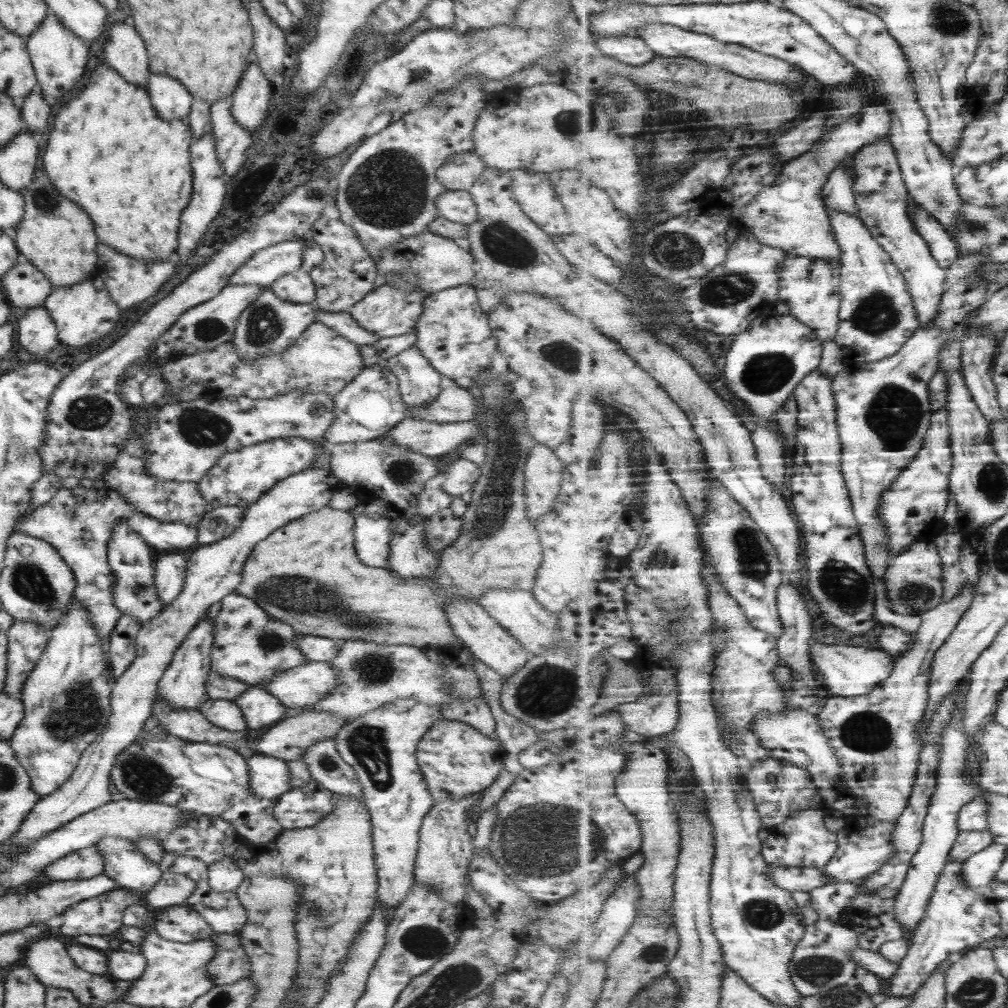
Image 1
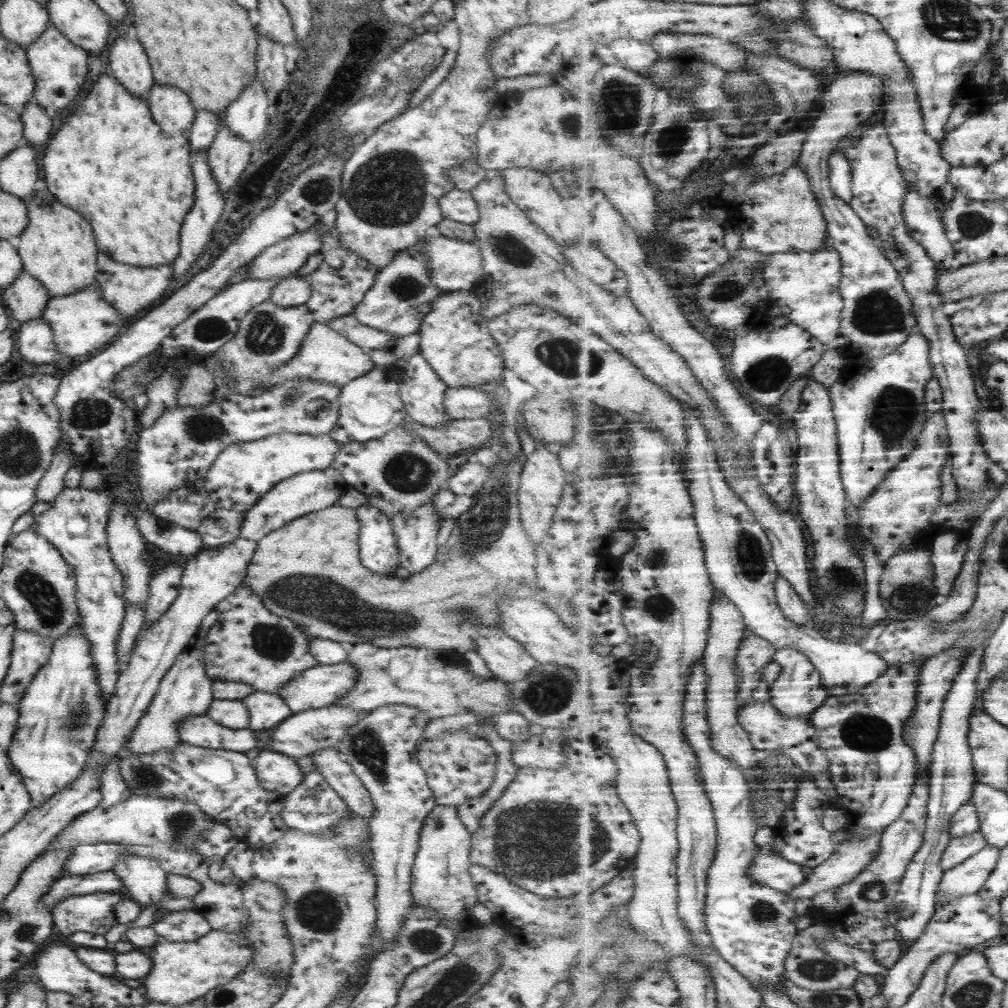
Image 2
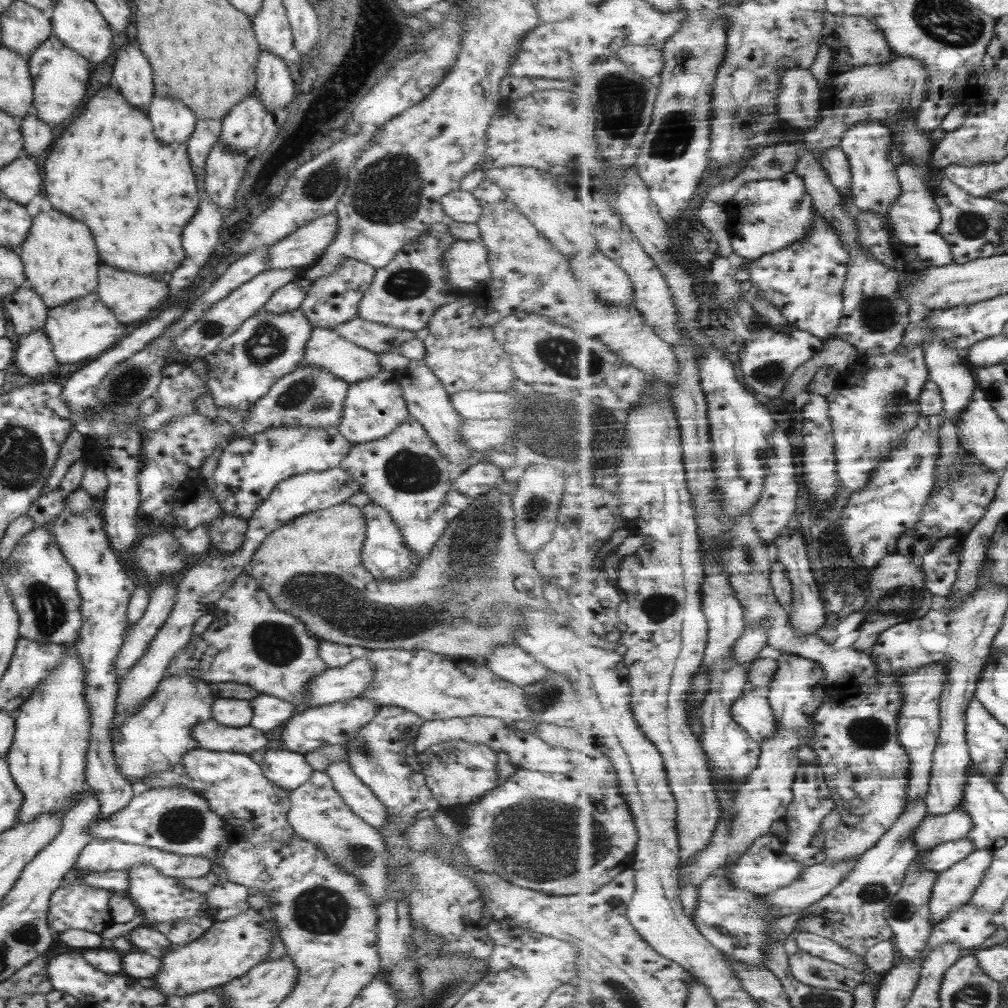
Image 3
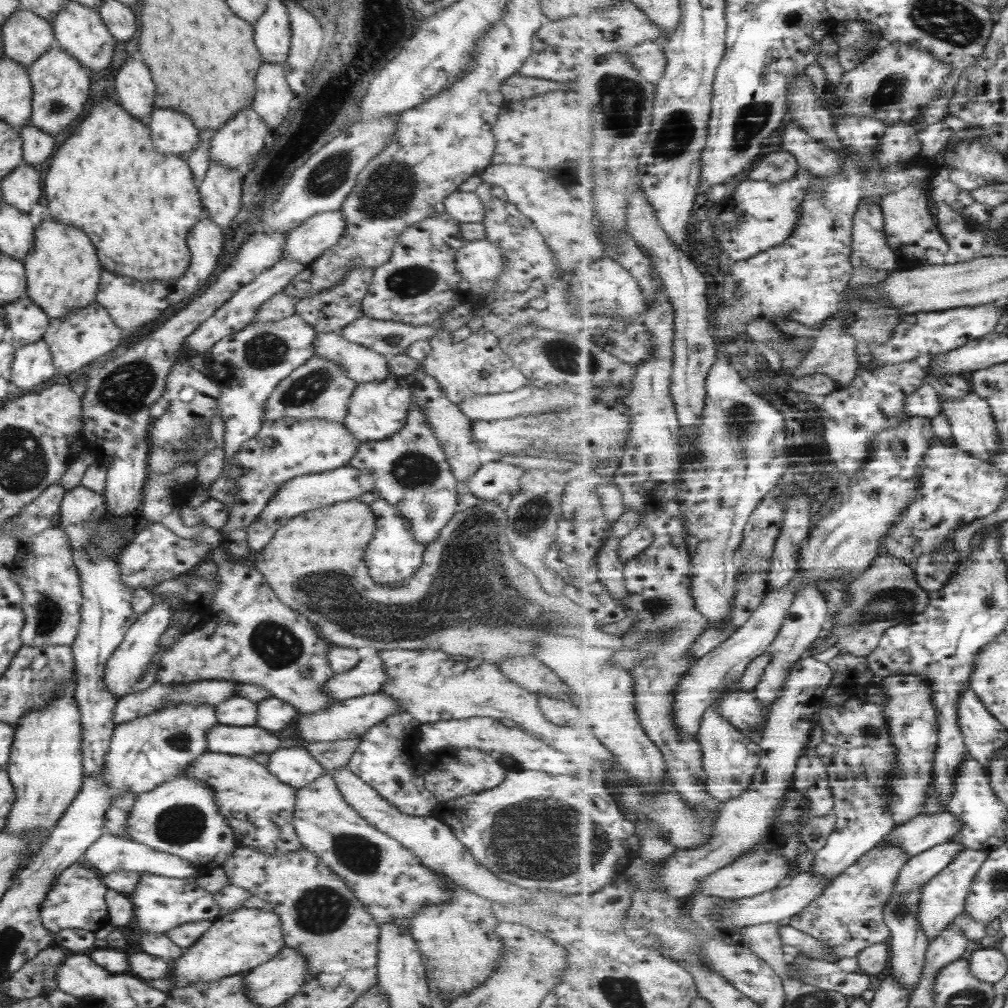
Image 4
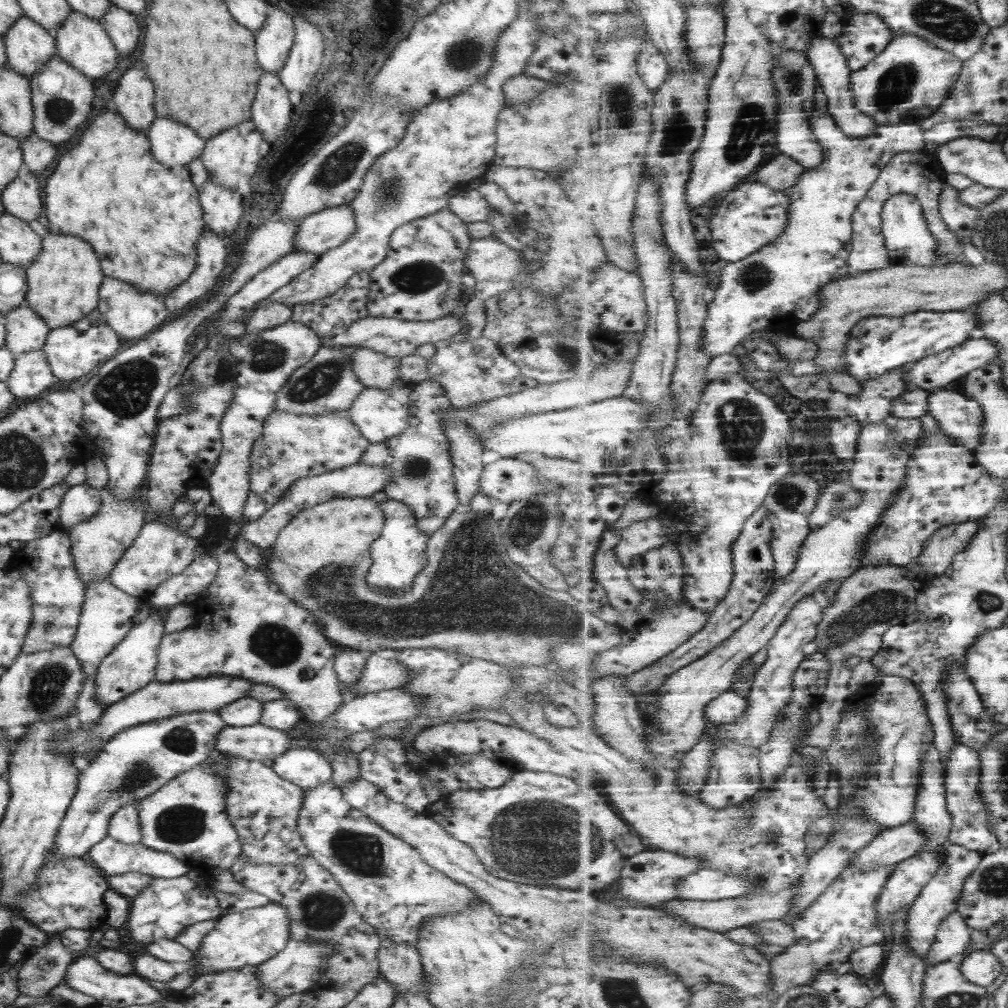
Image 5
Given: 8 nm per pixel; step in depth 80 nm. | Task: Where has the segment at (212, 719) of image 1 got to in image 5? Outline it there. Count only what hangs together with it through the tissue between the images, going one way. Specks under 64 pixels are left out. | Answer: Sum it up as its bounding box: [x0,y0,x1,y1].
[216,696,261,726]

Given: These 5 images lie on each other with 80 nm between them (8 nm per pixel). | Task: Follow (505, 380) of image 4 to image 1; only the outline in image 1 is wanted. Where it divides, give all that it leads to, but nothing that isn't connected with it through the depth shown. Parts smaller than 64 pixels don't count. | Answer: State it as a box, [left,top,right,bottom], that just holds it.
[414,284,496,383]

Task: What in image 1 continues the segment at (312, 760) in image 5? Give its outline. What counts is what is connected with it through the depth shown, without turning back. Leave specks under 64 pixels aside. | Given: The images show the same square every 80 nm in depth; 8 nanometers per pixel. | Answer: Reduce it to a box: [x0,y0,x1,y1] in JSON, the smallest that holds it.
[245,754,291,799]

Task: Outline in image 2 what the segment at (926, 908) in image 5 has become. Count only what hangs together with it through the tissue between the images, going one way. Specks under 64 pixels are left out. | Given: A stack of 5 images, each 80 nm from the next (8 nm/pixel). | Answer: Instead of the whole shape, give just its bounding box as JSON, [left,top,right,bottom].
[936,845,1001,902]

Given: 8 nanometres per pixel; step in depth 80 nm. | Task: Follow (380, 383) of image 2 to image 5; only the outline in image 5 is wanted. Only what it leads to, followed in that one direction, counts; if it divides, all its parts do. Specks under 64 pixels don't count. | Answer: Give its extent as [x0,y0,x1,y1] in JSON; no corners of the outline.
[347,378,412,443]

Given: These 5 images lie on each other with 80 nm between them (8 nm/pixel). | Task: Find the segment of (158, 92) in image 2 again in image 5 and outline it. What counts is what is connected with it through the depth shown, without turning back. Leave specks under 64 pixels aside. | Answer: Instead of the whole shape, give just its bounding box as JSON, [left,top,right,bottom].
[145,118,204,168]

